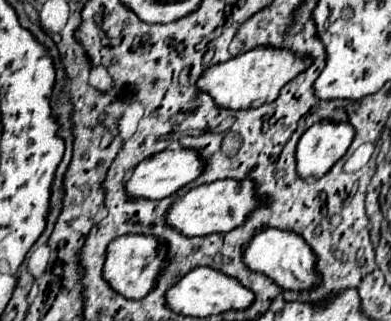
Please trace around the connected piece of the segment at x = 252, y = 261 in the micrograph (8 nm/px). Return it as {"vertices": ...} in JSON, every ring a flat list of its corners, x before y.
{"vertices":[[263,227,255,231,255,235,251,237,251,241,243,251,243,263,249,269,275,279,275,283,279,283,279,287,283,289,303,291,319,283,319,275,315,269,315,255,311,247,305,243,305,239,301,235,295,235,293,231,281,231,275,227]]}

